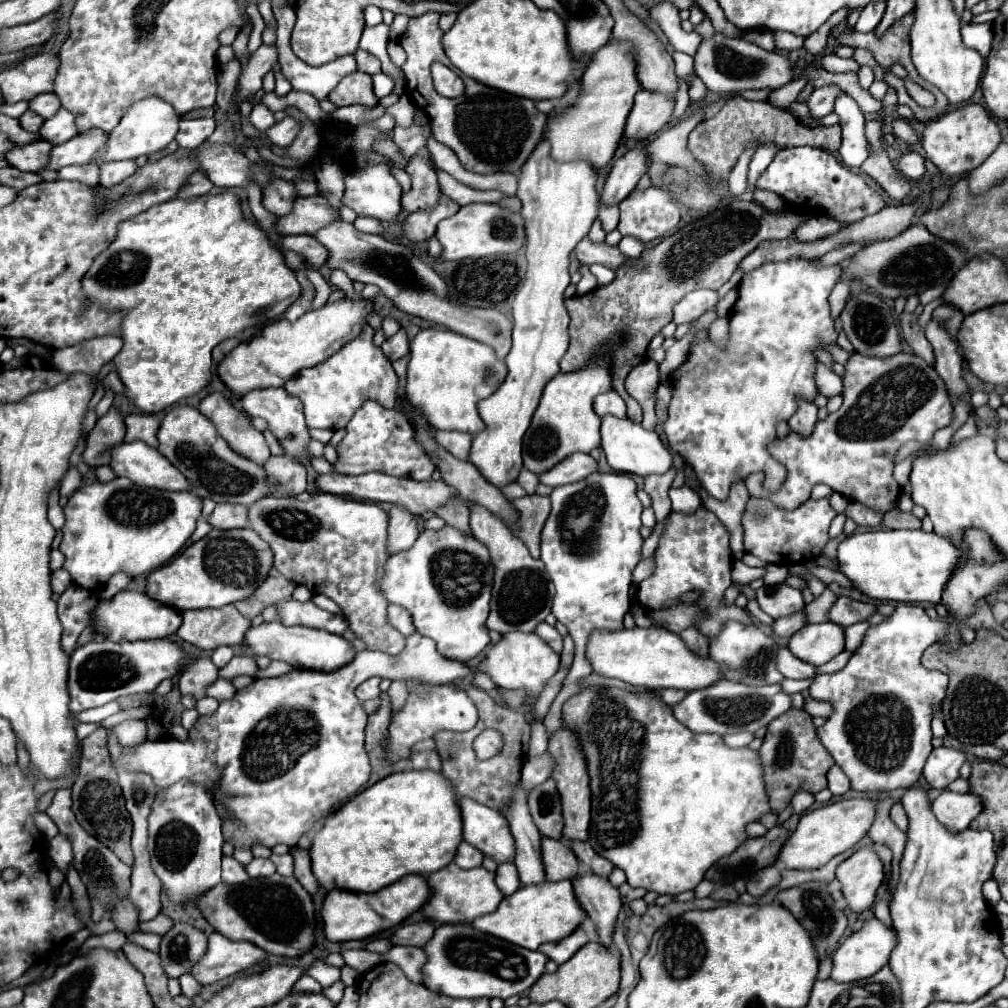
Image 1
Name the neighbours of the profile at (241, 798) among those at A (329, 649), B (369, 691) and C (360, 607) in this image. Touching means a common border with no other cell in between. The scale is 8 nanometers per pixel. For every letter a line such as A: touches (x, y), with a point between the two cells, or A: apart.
A: touches (325, 670)
B: touches (363, 682)
C: touches (387, 652)

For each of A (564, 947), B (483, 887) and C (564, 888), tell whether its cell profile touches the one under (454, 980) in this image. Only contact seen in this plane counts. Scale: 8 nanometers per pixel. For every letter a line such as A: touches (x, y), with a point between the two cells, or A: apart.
A: touches (543, 953)
B: touches (454, 923)
C: touches (502, 939)

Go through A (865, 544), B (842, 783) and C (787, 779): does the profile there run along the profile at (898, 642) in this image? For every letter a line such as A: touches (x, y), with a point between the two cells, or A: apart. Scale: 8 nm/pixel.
A: touches (912, 603)
B: touches (845, 773)
C: touches (824, 746)

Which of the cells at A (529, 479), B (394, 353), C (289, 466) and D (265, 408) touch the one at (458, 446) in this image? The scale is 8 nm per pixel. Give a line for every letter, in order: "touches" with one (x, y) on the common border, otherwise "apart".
A: apart
B: apart
C: apart
D: apart

